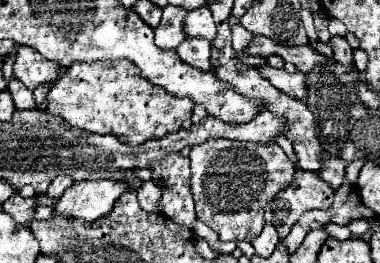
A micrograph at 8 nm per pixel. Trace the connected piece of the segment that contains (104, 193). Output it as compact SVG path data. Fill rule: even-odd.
M113 180L75 182L53 204L53 214L63 218L81 218L85 222L95 222L97 218L109 214L115 200L127 190L129 186L125 182Z

